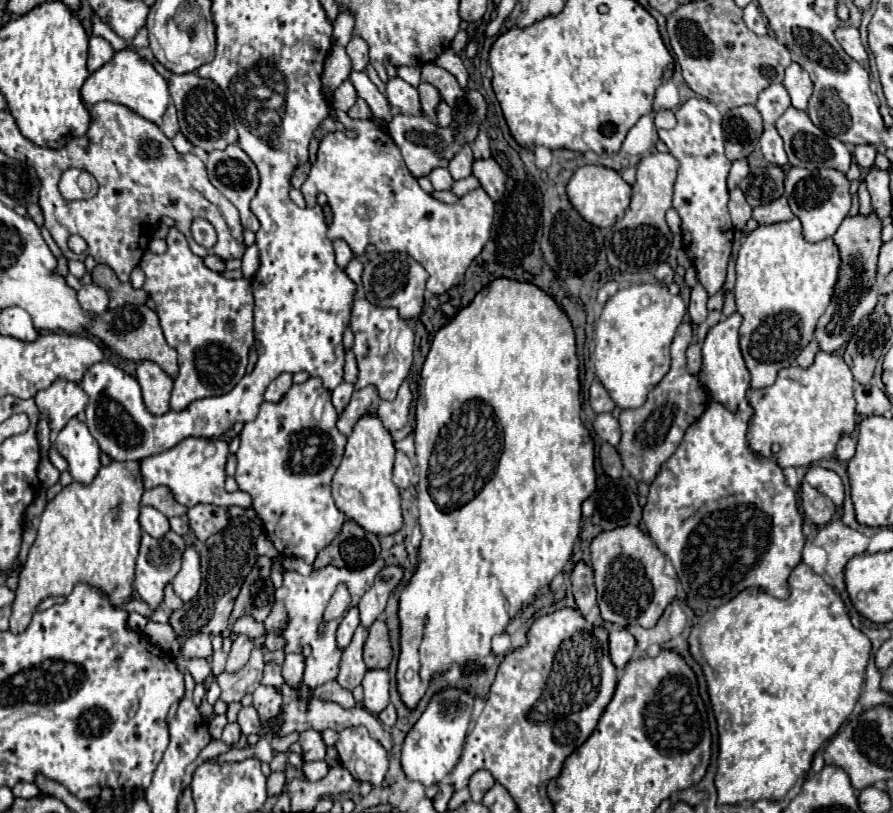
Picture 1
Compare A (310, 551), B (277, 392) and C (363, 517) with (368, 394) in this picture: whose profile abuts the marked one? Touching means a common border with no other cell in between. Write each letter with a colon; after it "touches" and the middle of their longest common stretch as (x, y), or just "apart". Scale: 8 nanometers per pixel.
A: touches (337, 427)
B: apart
C: touches (358, 421)

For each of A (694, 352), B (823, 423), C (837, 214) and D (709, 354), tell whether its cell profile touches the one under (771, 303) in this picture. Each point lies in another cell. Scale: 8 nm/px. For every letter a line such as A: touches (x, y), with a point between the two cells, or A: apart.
A: apart
B: touches (775, 378)
C: touches (804, 237)
D: touches (740, 349)

